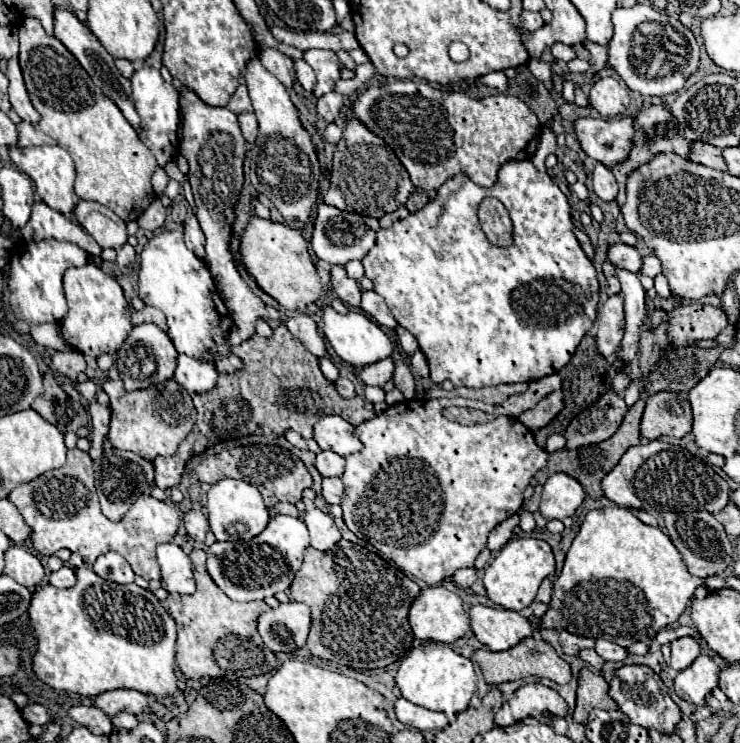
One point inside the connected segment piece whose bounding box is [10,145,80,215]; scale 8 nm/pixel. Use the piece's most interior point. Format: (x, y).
(51, 168)

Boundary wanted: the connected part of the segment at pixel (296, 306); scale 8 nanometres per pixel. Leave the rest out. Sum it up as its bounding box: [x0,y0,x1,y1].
[240,215,322,311]

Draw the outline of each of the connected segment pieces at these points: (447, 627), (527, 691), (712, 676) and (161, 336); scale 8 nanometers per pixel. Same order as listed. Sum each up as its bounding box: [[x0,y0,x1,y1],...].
[[408,587,470,643],[496,683,566,727],[676,655,720,705],[116,325,178,391]]

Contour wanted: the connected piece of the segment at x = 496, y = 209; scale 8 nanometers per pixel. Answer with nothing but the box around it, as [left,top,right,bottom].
[478,197,512,247]

